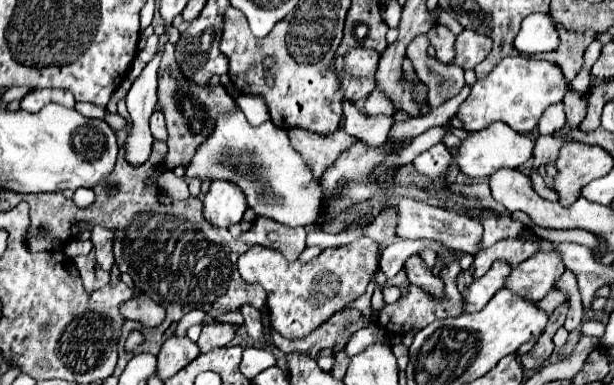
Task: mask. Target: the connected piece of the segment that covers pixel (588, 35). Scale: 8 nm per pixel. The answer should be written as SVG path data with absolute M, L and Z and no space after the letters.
M557 25L559 31L559 47L551 53L539 55L539 59L551 59L561 65L565 77L573 81L577 73L583 67L583 53L585 49L595 41L595 31L583 31L583 33L569 33L563 25Z

